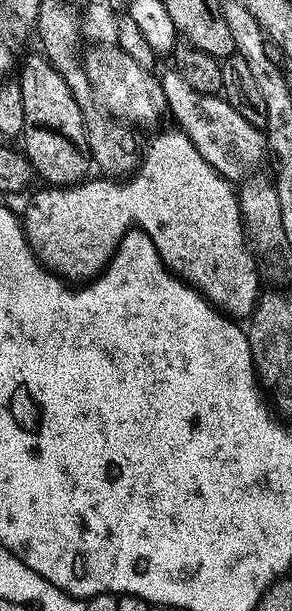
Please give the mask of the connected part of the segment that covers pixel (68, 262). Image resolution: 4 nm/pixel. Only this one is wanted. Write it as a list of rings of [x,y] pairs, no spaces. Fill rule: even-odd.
[[[180,129],[172,130],[150,141],[149,148],[146,151],[144,148],[139,170],[128,181],[96,177],[76,183],[73,187],[49,185],[44,188],[46,191],[35,192],[23,214],[25,238],[42,267],[49,268],[62,280],[81,285],[96,279],[104,271],[121,244],[121,238],[136,225],[147,233],[147,237],[151,237],[169,272],[198,291],[222,315],[228,315],[234,321],[248,320],[259,298],[259,280],[257,264],[247,246],[238,192],[234,184],[207,165],[207,161],[203,161],[193,142]]]

